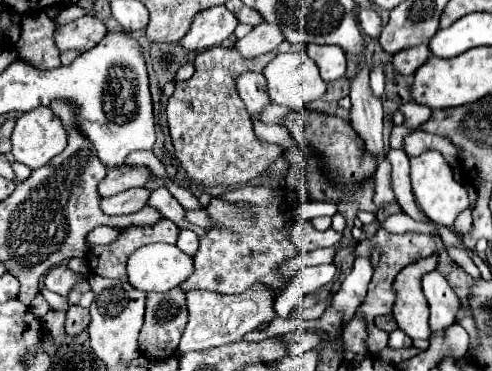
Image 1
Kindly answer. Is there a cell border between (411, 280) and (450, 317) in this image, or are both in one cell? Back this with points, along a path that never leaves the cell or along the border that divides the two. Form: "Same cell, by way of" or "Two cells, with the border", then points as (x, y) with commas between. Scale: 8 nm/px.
Two cells, with the border (432, 335), (429, 323), (430, 305), (428, 305), (428, 301), (424, 297), (424, 291), (422, 291), (422, 275), (437, 269)

